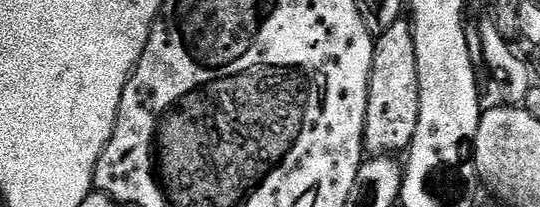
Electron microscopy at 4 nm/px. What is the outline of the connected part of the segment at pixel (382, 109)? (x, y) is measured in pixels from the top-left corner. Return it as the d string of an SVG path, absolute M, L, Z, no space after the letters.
M402 18L375 39L369 101L365 113L364 148L375 157L395 157L400 154L398 151L406 152L413 141L413 133L417 133L418 112L417 53L411 24Z

